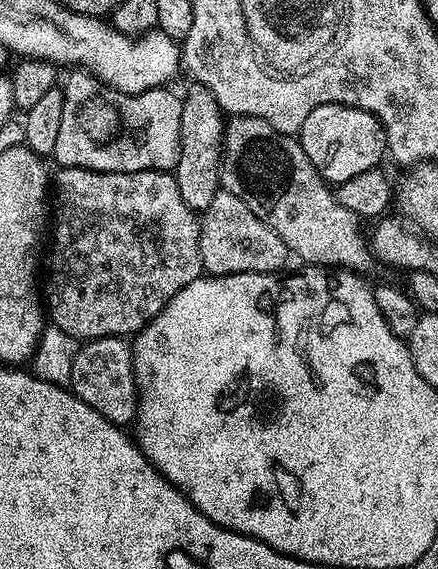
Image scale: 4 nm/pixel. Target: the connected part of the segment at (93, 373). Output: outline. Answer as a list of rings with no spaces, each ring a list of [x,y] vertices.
[[[95,337],[85,342],[72,363],[68,386],[88,407],[100,411],[113,425],[129,426],[138,415],[138,387],[134,379],[134,351],[126,337]]]

